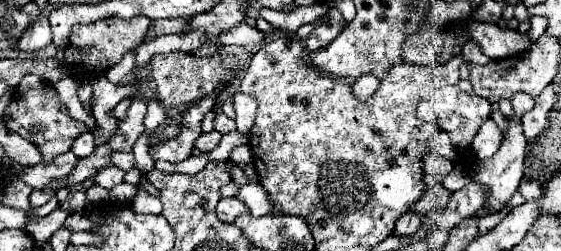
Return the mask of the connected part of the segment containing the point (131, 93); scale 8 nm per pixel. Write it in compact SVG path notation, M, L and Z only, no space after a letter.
M105 73L93 75L89 83L93 87L93 117L97 119L99 125L105 123L107 129L105 137L111 137L117 129L117 121L113 121L111 111L121 99L135 97L139 89L135 85L115 85L105 77Z

